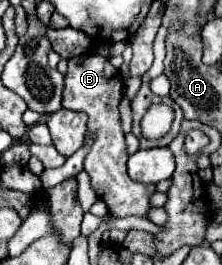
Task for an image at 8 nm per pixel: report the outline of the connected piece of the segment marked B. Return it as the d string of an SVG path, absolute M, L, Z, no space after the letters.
M87 52L79 58L69 60L69 68L65 74L65 88L63 88L63 108L85 112L89 116L87 130L93 134L93 144L85 156L85 172L91 178L91 186L101 198L109 212L115 218L121 216L145 216L149 210L149 196L155 192L155 186L137 184L127 176L127 146L125 134L121 130L119 120L119 102L123 98L123 78L117 68L109 62L109 58Z

